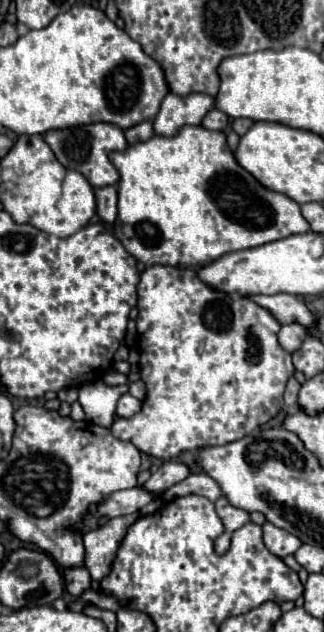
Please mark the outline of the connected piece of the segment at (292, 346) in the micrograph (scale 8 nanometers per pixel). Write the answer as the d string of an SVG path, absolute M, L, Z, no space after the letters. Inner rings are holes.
M299 323L283 325L281 331L279 331L279 343L281 343L281 347L283 347L285 351L289 351L289 353L299 351L301 343L305 341L305 337L307 337L307 333L305 333L305 329L303 329Z

